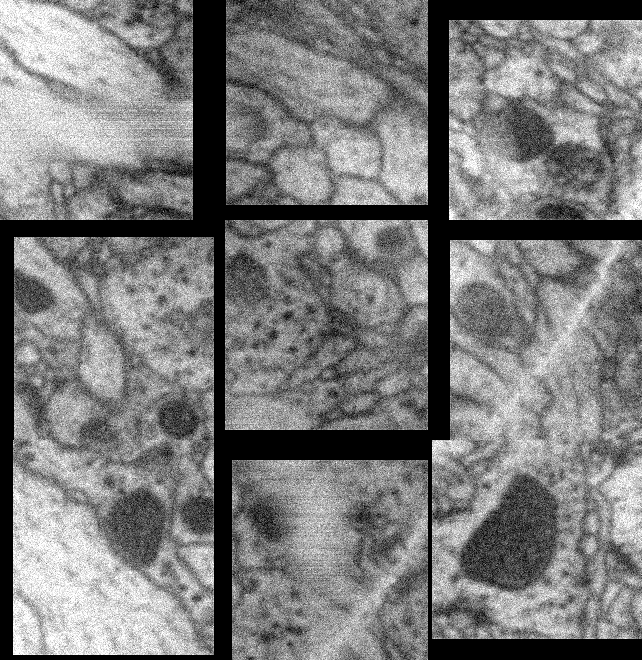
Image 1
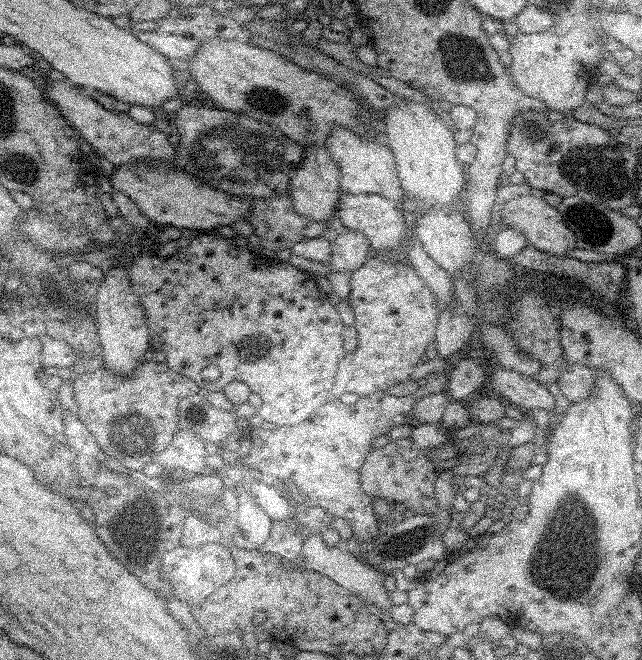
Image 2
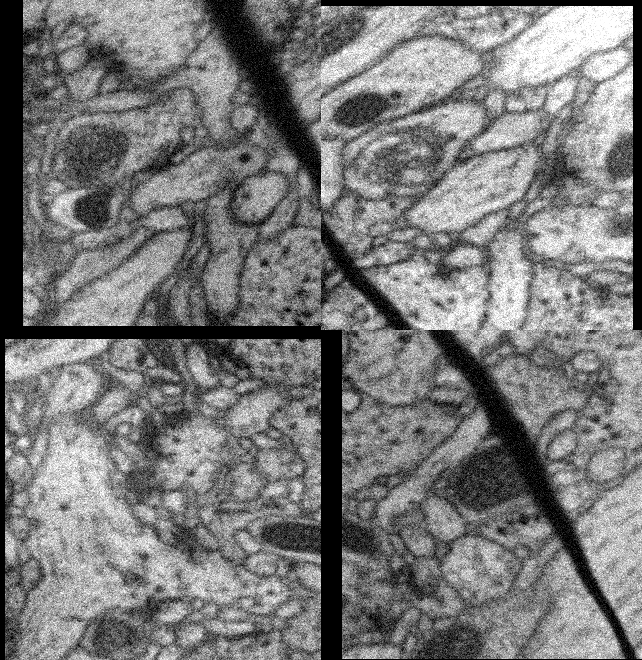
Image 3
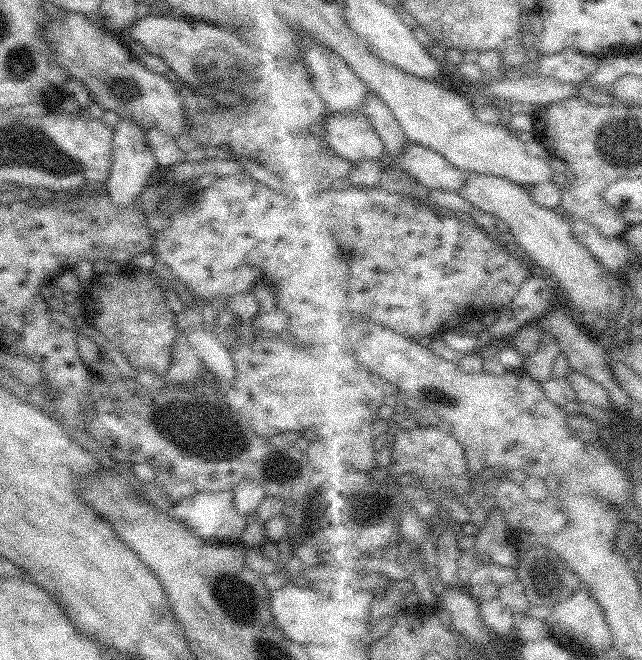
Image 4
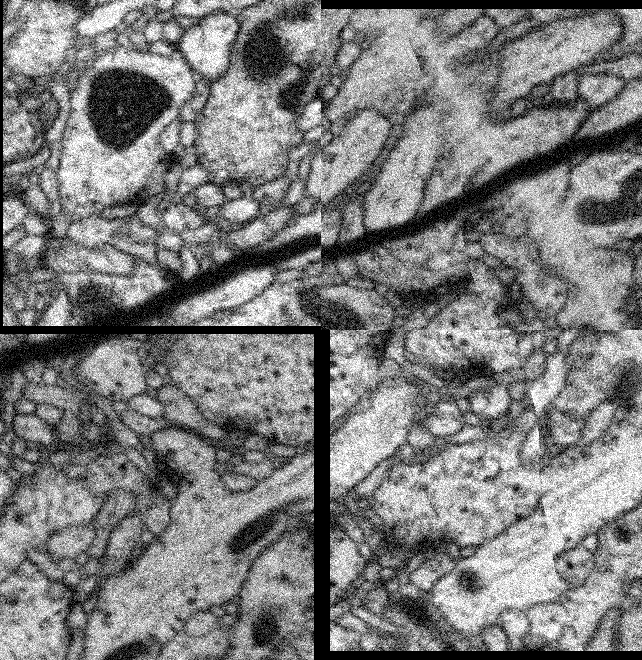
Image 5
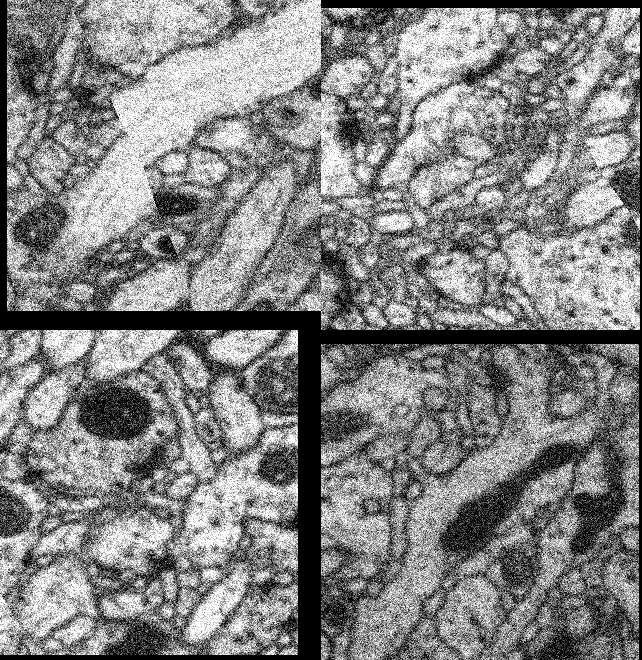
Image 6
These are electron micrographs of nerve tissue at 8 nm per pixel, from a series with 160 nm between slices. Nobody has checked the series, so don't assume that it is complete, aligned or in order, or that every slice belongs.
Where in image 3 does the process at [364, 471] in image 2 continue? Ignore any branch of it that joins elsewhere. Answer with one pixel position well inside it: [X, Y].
[277, 465]

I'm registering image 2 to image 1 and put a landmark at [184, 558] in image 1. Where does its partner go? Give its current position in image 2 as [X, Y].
[183, 562]

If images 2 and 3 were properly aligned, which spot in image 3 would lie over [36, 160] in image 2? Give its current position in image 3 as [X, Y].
[598, 162]

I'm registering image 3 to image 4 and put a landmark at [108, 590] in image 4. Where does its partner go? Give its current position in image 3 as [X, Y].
[579, 645]

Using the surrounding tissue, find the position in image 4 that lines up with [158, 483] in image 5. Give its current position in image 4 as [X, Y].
[563, 364]

